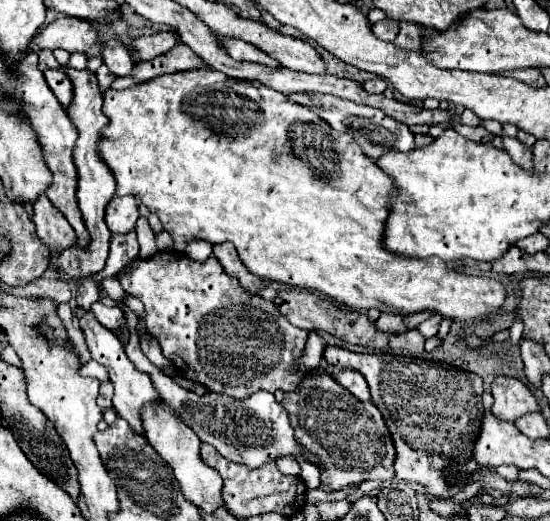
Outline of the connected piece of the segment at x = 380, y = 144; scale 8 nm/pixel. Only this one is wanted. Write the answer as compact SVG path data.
M302 92L302 94L288 94L288 98L292 102L298 102L302 106L322 106L324 112L320 114L322 120L326 120L334 130L338 132L348 132L356 138L356 142L362 146L364 154L370 156L372 160L378 160L382 154L386 154L386 150L412 150L414 148L414 136L410 132L410 128L386 114L382 114L382 110L378 108L370 108L364 104L354 104L350 100L342 100L338 96L330 96L330 94L312 94L312 92Z

